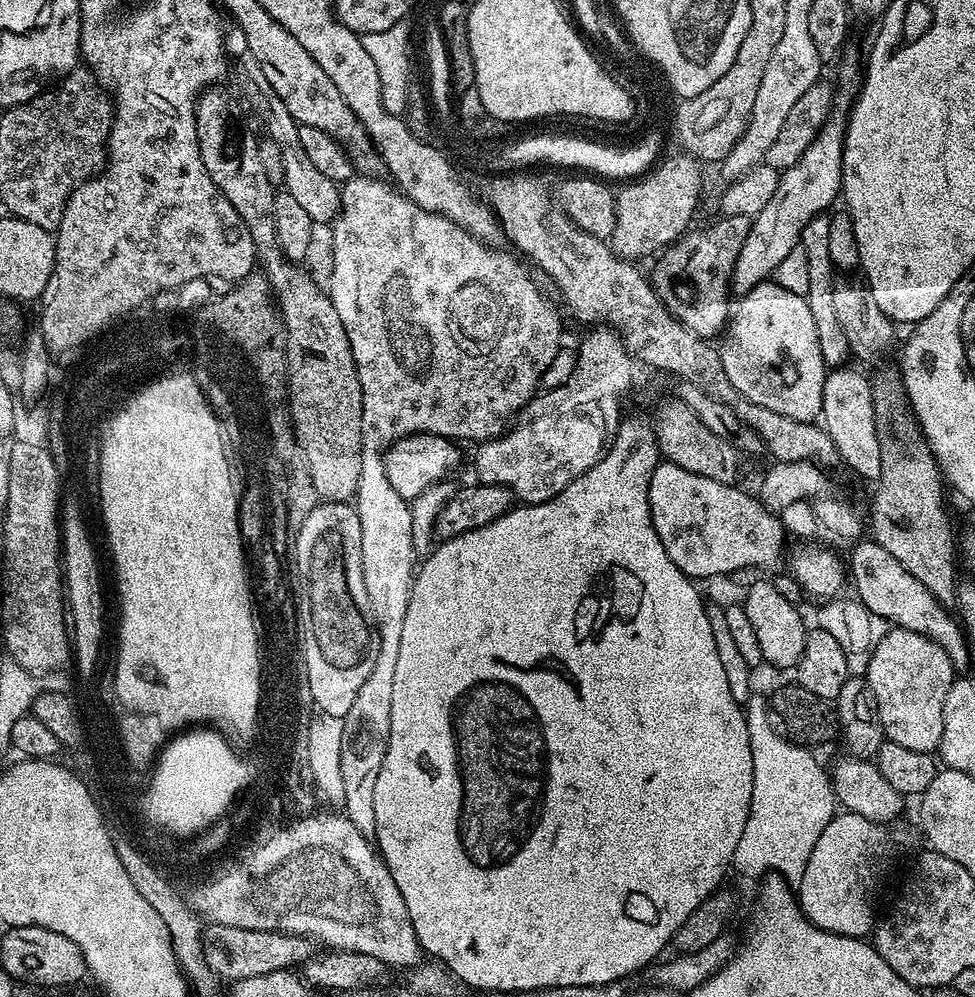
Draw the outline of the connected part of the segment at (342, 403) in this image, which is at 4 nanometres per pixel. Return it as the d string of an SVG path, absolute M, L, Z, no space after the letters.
M213 86L204 89L196 101L196 133L198 150L206 174L218 186L218 190L238 210L238 218L246 222L250 238L256 247L256 259L262 269L262 275L268 280L272 295L279 305L284 320L285 346L284 357L288 359L288 410L292 413L292 425L298 438L298 446L304 451L306 466L310 470L310 482L324 502L348 502L355 497L358 486L358 474L362 468L362 386L358 382L358 370L354 354L350 350L350 338L334 302L323 287L316 285L311 274L295 260L287 260L278 246L278 234L274 230L274 202L277 185L266 176L259 154L260 140L248 129L244 121L245 109L235 95L223 92L223 87Z

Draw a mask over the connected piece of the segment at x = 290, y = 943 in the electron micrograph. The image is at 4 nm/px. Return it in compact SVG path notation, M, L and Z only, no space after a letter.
M209 923L203 929L204 960L223 981L255 978L257 974L270 974L274 970L292 970L303 965L314 955L313 941L307 936L295 936L285 932L242 930L238 926L222 926Z

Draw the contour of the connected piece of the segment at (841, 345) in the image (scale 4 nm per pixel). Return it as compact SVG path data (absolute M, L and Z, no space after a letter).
M827 215L814 216L810 218L810 222L806 222L798 247L806 254L810 281L806 299L810 306L810 315L814 318L814 326L818 329L818 346L822 346L822 358L829 369L845 367L849 363L852 351L834 311L834 290L838 283L838 273L830 262L830 222Z

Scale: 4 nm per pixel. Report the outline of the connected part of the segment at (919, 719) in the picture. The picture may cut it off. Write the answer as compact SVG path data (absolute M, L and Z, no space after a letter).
M889 627L870 658L866 673L870 690L878 698L885 737L910 750L935 753L942 738L942 710L954 679L954 669L946 650L914 630Z

